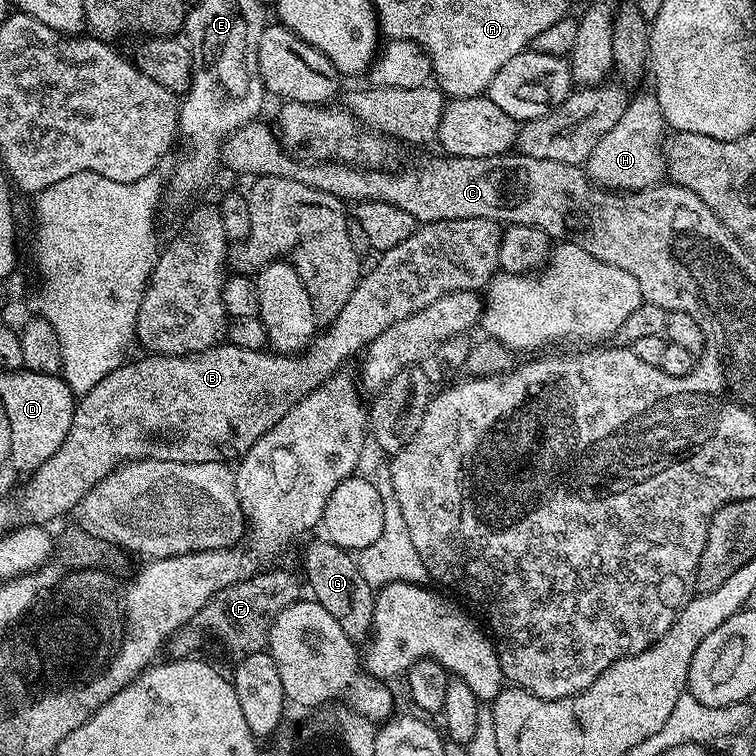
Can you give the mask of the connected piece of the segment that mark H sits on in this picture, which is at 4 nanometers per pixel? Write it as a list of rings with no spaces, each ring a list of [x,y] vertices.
[[[651,91],[644,92],[641,96],[633,95],[622,118],[618,118],[613,128],[602,134],[598,146],[590,150],[590,158],[586,161],[588,179],[598,189],[615,190],[620,194],[650,188],[661,183],[666,176],[662,147],[665,139],[664,115],[655,95]]]

